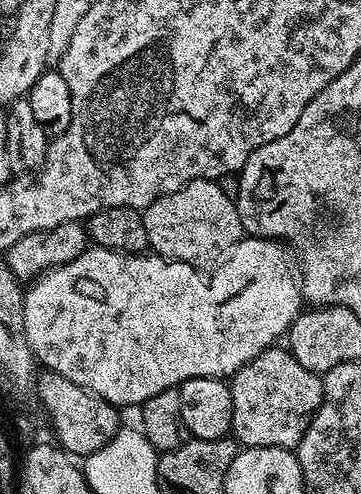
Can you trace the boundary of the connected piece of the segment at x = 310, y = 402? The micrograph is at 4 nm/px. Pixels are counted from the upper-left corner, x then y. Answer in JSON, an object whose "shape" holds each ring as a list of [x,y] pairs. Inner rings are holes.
{"shape":[[[270,348],[263,351],[232,375],[233,429],[231,434],[242,447],[297,447],[303,440],[311,420],[316,416],[321,402],[325,399],[325,383],[322,375],[303,368],[303,364],[299,364],[299,360],[295,360],[295,356],[289,353],[288,349],[277,349]]]}

